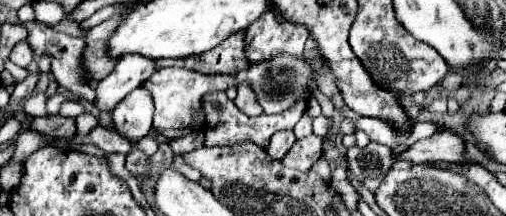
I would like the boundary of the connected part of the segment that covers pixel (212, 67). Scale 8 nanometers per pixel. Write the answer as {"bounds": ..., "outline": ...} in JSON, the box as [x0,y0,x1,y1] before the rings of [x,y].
{"bounds":[159,31,249,73],"outline":[[[245,31],[231,35],[225,39],[225,43],[217,45],[213,51],[191,55],[183,59],[159,59],[159,67],[187,67],[195,71],[205,73],[235,73],[245,67],[249,67],[249,61],[245,57]]]}

